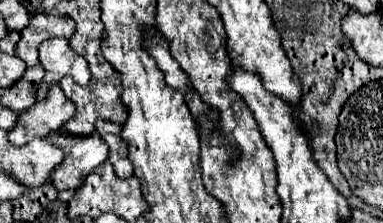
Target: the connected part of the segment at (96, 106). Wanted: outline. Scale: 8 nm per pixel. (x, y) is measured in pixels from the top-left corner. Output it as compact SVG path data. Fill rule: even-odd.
M114 72L106 83L92 81L88 87L76 85L70 77L60 81L60 87L68 101L76 105L74 117L66 121L60 131L68 131L72 135L88 135L92 133L92 125L98 119L124 123L126 121L126 107L120 103L120 74Z

